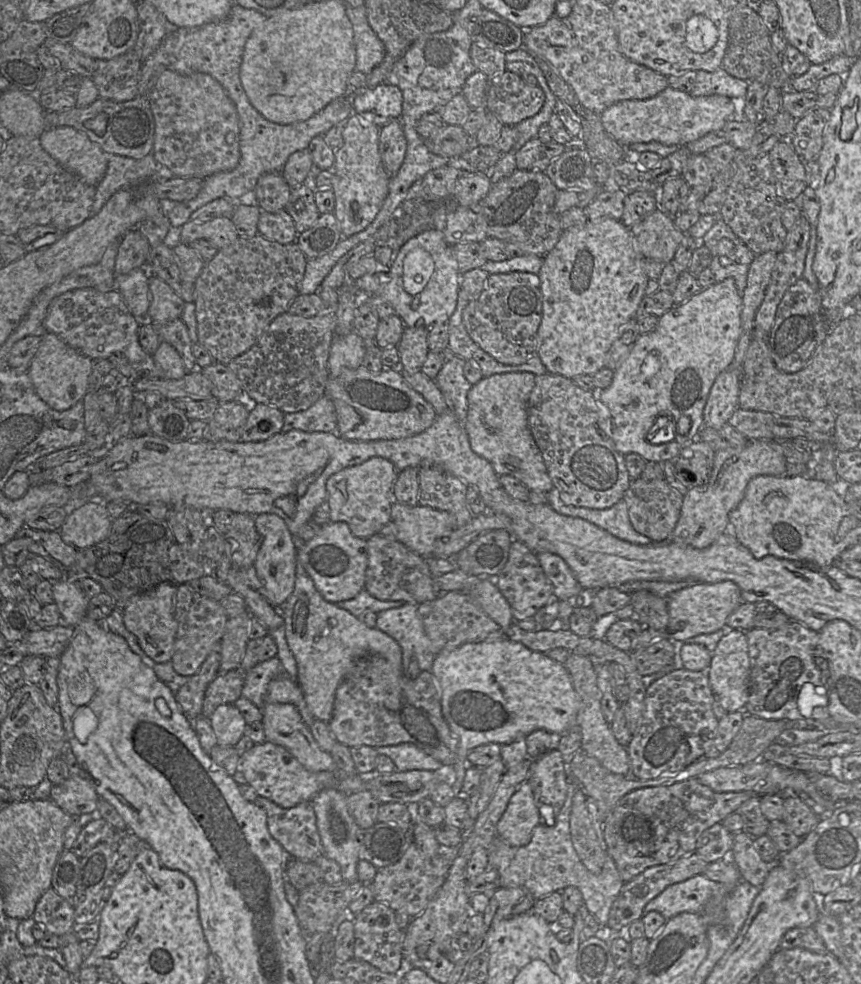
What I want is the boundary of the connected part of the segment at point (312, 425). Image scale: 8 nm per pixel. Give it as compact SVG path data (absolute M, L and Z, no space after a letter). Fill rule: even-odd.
M322 396L308 409L300 412L285 413L282 433L293 429L304 432L336 432L337 413L333 401Z

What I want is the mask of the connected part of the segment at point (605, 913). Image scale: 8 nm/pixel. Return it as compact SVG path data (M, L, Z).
M567 777L566 800L556 817L555 824L553 826L538 824L534 828L532 838L527 845L511 846L497 836L488 847L489 867L492 866L492 869L498 871L502 888L525 888L536 900L553 892L561 892L569 886L576 887L582 894L588 912L598 920L602 927L606 927L611 906L618 897L624 882L609 854L609 848L604 839L603 822L599 818L595 801L590 797L587 797L586 801L587 810L601 849L605 854L605 863L601 873L598 875L591 873L583 865L573 847L570 835L570 814L577 787L574 779Z

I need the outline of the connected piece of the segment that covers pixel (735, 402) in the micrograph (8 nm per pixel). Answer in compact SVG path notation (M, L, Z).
M726 369L717 376L704 407L703 426L720 428L728 423L739 405L740 383L738 370Z

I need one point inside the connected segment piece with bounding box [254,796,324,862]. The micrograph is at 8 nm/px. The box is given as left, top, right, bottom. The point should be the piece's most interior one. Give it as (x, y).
(295, 829)

